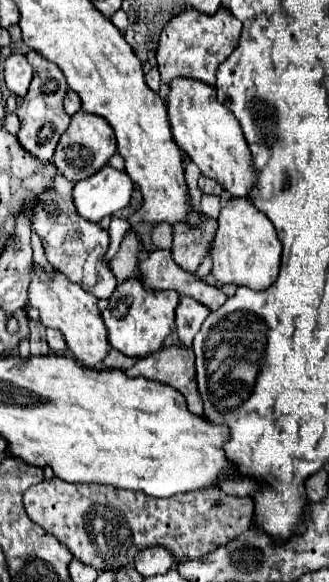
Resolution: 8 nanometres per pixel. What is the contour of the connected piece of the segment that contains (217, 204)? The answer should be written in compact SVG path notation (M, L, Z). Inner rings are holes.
M203 195L199 209L201 209L203 213L207 213L209 217L217 219L219 209L221 209L221 201L219 201L219 197L215 197L215 195Z

